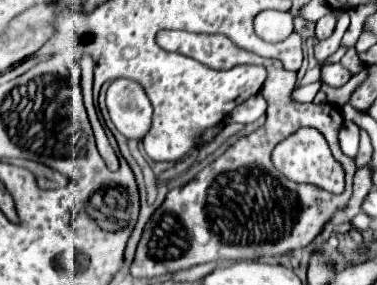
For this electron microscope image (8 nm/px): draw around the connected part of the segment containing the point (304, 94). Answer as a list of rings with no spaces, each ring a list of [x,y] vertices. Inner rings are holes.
[[[311,83],[311,85],[305,85],[305,87],[293,89],[291,99],[297,101],[297,103],[311,103],[313,97],[315,97],[315,93],[319,91],[319,85],[321,85],[321,83]]]

